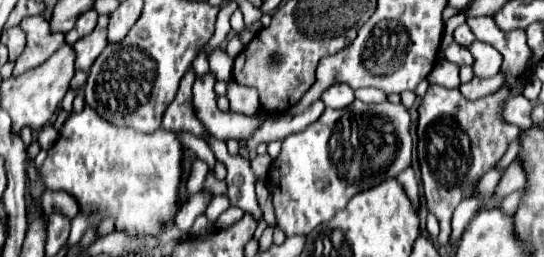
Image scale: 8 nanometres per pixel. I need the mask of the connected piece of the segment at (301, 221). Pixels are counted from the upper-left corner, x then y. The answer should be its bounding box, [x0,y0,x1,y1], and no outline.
[268,101,412,237]

